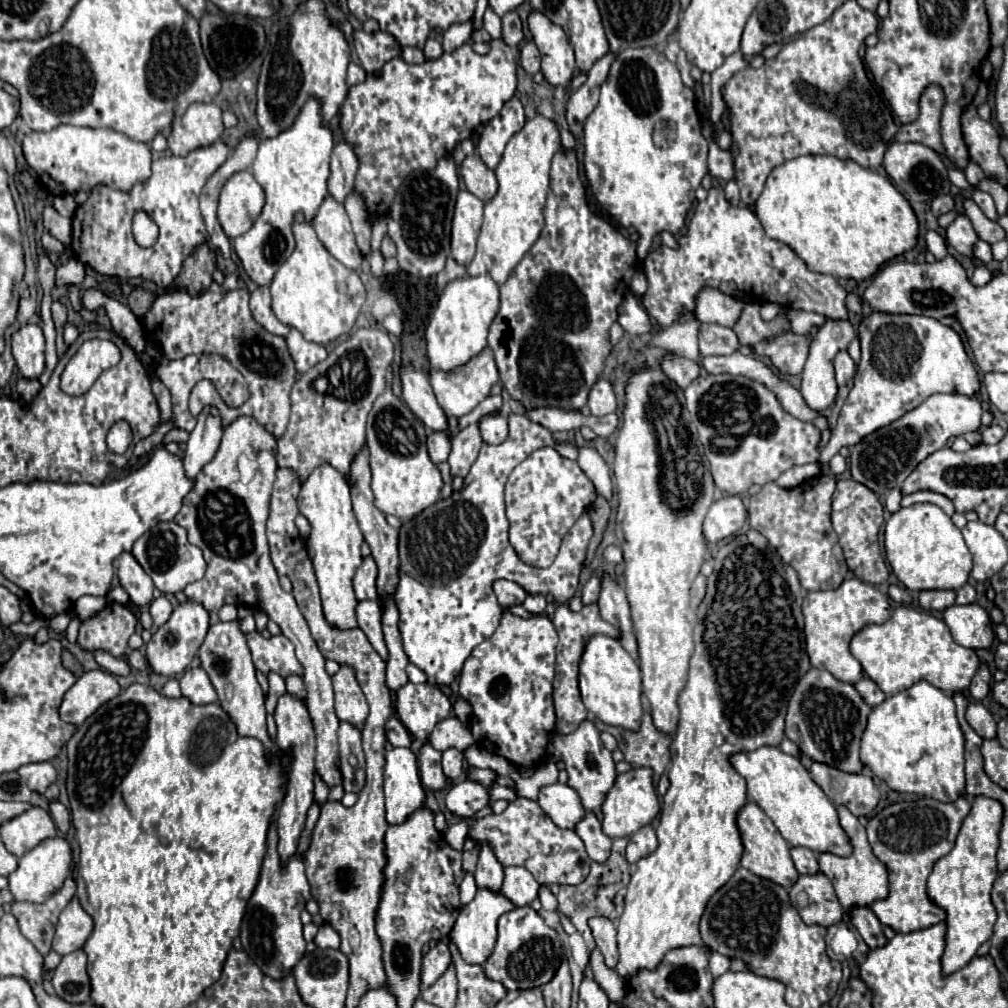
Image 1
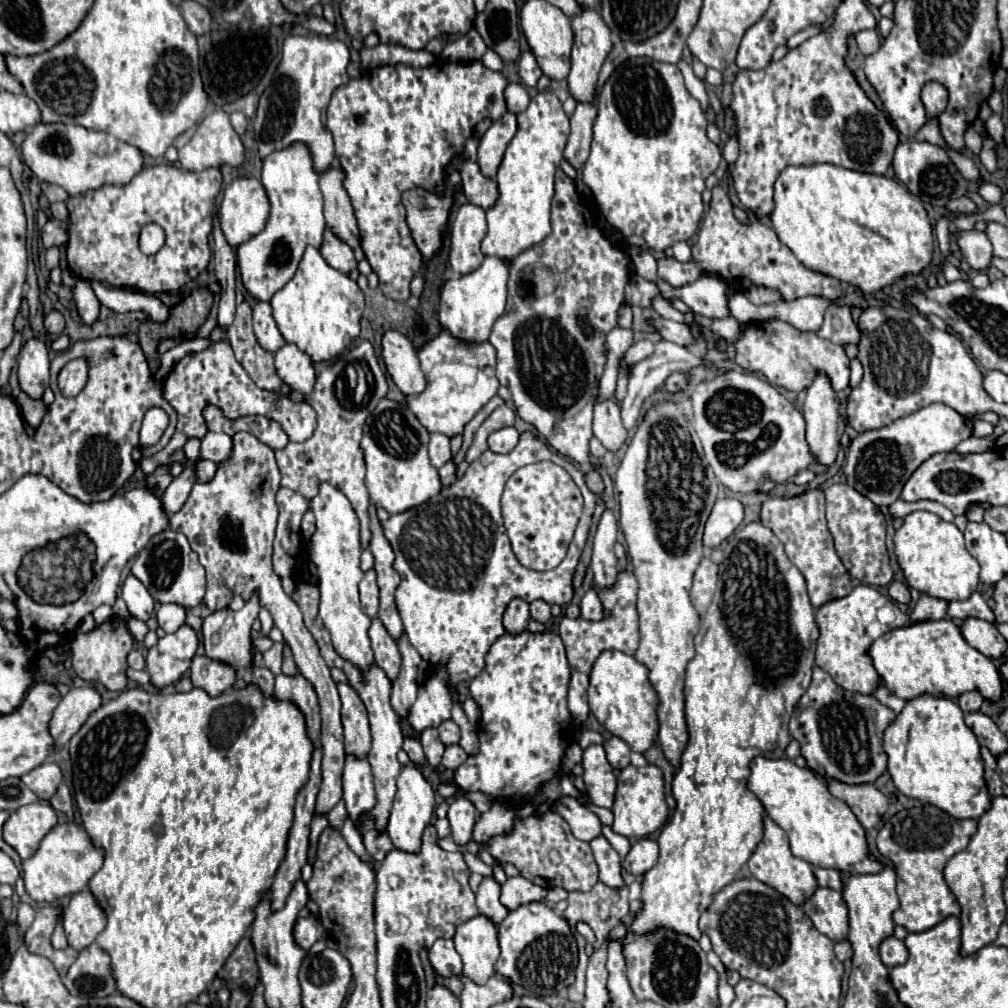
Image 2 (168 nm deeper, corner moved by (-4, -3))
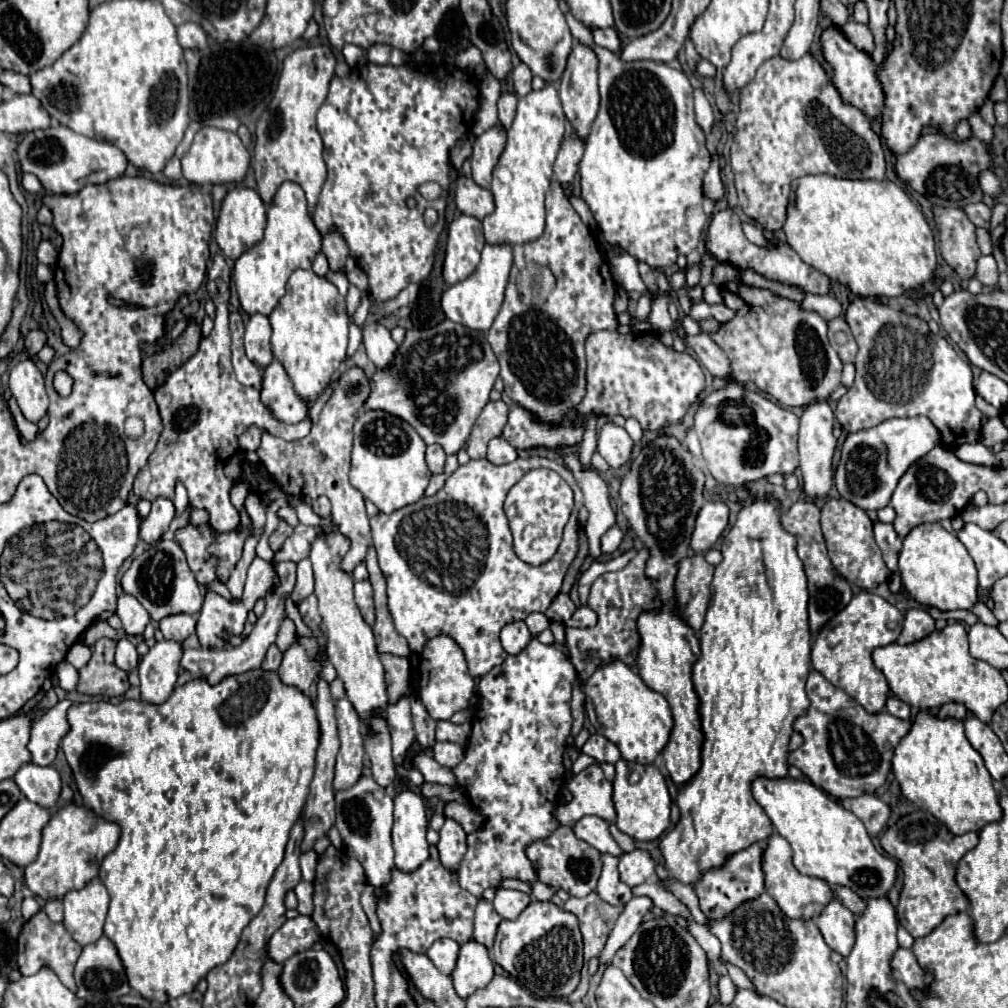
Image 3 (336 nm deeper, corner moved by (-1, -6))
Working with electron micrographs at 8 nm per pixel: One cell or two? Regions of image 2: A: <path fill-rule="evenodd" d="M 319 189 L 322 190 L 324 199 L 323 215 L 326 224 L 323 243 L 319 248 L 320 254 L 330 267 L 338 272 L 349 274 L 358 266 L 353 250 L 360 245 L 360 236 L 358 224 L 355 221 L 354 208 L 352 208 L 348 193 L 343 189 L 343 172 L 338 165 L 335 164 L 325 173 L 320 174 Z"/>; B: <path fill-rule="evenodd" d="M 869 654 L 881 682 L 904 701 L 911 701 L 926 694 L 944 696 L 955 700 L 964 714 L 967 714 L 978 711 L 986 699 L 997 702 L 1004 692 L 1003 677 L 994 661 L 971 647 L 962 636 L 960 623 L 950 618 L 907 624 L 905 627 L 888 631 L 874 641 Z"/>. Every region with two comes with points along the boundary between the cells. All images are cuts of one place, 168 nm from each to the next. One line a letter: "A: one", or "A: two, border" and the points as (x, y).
A: two, border (326, 228), (339, 239), (352, 250)
B: two, border (985, 699), (977, 690), (967, 690), (956, 700)

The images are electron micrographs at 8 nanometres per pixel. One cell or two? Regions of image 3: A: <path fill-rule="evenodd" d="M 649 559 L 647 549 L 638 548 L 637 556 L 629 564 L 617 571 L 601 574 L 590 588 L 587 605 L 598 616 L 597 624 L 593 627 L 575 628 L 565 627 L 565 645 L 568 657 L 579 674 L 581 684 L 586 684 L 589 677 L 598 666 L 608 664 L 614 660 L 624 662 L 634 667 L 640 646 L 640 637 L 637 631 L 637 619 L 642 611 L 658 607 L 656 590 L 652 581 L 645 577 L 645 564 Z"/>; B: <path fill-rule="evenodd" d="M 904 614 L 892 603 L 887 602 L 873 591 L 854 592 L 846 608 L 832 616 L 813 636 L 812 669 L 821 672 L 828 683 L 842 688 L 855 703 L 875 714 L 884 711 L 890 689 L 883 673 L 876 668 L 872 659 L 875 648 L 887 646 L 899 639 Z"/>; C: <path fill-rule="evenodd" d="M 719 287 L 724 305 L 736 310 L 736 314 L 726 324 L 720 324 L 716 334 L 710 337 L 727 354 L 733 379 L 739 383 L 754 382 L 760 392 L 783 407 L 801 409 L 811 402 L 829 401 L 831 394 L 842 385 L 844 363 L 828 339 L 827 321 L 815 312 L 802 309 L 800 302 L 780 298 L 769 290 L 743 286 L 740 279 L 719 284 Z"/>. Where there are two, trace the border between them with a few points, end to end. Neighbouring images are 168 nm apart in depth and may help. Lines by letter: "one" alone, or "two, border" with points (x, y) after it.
A: one
B: one
C: one

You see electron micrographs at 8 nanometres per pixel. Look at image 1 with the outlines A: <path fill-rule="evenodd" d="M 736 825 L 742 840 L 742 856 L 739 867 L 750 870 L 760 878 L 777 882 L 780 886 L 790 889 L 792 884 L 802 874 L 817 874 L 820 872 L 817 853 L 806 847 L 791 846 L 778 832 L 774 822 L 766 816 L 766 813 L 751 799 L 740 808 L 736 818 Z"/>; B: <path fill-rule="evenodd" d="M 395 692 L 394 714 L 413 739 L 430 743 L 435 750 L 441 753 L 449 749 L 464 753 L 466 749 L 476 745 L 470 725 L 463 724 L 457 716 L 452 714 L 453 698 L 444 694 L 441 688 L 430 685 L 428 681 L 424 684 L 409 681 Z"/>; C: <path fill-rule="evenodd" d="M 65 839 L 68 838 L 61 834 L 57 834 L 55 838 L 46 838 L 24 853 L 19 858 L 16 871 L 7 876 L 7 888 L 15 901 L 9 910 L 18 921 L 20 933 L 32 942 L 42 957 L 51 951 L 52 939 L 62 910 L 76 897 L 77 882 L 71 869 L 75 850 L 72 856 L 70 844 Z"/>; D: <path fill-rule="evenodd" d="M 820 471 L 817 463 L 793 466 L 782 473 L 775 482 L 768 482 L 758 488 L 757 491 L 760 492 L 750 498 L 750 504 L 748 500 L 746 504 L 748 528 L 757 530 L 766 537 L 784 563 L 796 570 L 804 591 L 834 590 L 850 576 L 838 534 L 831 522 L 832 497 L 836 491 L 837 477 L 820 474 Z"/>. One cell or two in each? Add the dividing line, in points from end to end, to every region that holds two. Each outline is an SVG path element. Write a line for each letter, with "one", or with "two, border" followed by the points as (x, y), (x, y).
A: two, border (791, 846), (789, 853), (792, 863), (799, 874)
B: two, border (452, 714), (442, 719), (433, 728), (427, 737), (427, 742)
C: two, border (72, 874), (69, 874), (64, 879), (63, 884), (42, 902), (15, 901)
D: two, border (819, 474), (805, 479), (793, 487), (782, 487), (775, 483)

